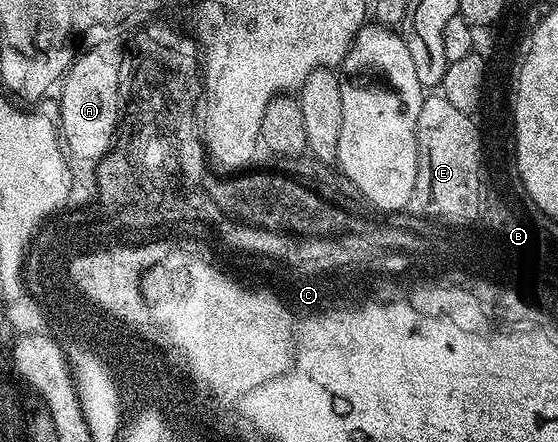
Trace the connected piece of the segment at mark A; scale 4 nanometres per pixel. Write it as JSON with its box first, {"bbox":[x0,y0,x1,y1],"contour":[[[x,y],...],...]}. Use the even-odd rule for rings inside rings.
{"bbox":[57,42,123,212],"contour":[[[105,42],[89,54],[89,58],[77,58],[72,61],[72,66],[64,76],[59,91],[61,98],[59,100],[59,112],[57,116],[60,121],[60,133],[62,139],[69,139],[73,152],[69,152],[63,147],[59,156],[62,156],[63,168],[67,175],[67,194],[63,202],[57,206],[59,212],[69,212],[86,207],[98,193],[97,177],[98,168],[102,163],[106,153],[111,148],[117,133],[117,127],[114,126],[115,120],[115,90],[117,90],[117,71],[112,65],[117,62],[117,58],[122,56],[123,52],[114,48],[113,42]]]}

